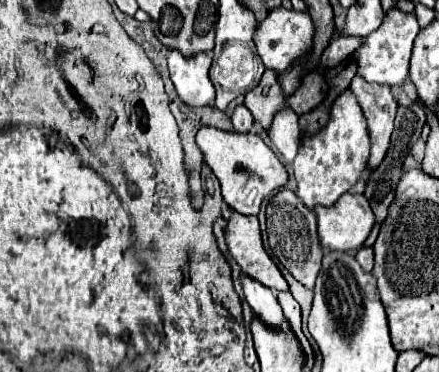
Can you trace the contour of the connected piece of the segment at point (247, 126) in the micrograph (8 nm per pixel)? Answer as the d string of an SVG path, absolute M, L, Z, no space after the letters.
M238 105L234 115L232 115L232 123L234 123L234 131L238 133L248 133L254 125L254 119L250 115L250 111L244 105Z

